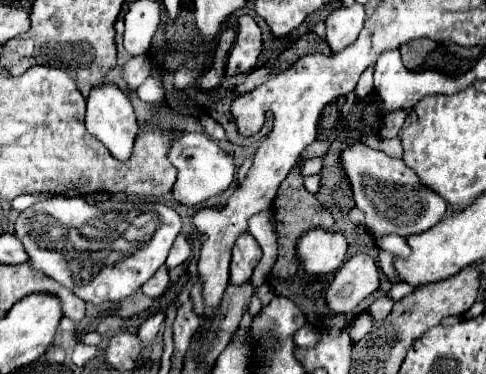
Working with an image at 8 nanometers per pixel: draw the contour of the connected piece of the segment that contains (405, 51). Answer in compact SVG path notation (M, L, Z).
M419 38L419 40L413 40L411 44L403 44L401 48L401 56L403 56L403 64L407 70L415 70L423 64L425 56L429 52L433 52L437 46L437 42L429 40L429 38Z

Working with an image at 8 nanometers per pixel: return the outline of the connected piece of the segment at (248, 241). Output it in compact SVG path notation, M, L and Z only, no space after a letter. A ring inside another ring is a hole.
M249 232L241 234L233 246L229 284L239 286L239 284L245 284L247 280L251 280L251 274L259 260L261 260L261 248L255 242L255 238Z

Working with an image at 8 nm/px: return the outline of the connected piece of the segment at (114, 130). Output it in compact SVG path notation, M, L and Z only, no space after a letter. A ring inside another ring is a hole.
M97 86L97 88L91 90L89 100L87 100L85 126L93 136L97 136L107 146L107 150L115 158L119 158L119 160L129 160L131 158L133 142L135 142L135 136L139 132L139 126L137 126L133 106L131 106L129 98L117 86Z

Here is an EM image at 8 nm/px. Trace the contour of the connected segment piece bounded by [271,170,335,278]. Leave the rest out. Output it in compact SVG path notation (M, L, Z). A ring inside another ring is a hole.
M291 170L289 178L279 186L279 192L277 192L273 206L275 206L273 210L275 210L275 222L277 222L275 230L279 236L279 260L275 262L271 274L277 278L291 278L301 266L299 256L297 256L297 240L311 228L331 230L335 220L331 214L325 212L325 208L319 204L319 200L303 188L303 176L297 170Z

